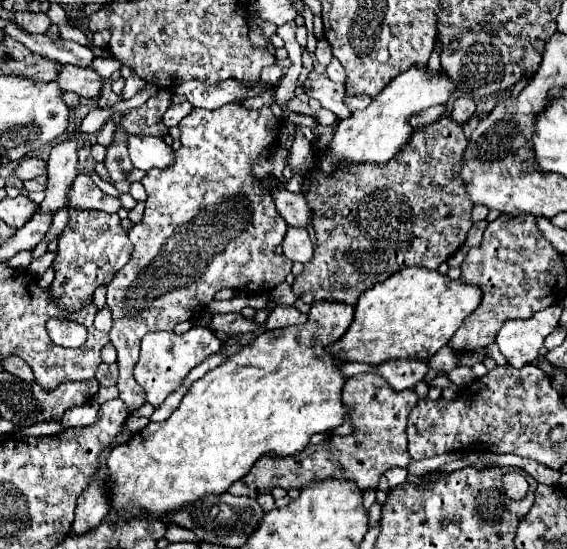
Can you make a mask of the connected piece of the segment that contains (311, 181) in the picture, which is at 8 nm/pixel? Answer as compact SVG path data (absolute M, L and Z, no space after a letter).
M449 116L437 122L413 130L407 146L391 158L387 164L343 164L331 174L325 174L319 164L303 174L303 194L313 214L313 228L317 236L317 248L313 260L309 260L303 272L295 278L293 292L305 304L313 302L343 302L353 304L361 292L373 288L377 282L385 282L389 276L407 266L439 268L449 256L453 256L467 238L471 228L473 202L467 196L465 182L461 180L461 162L465 156L467 138L463 128L451 122Z

